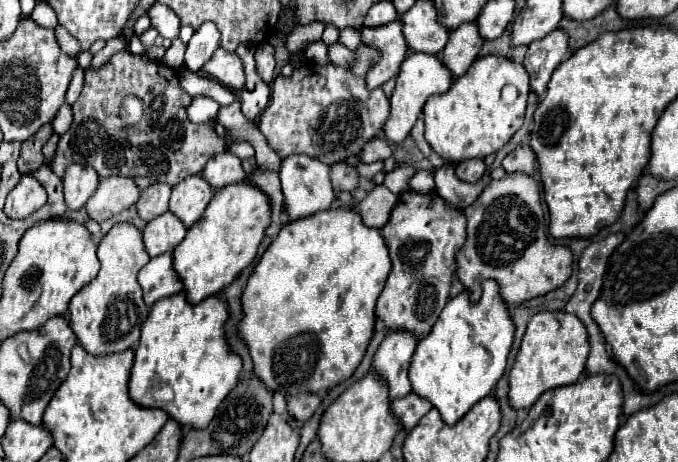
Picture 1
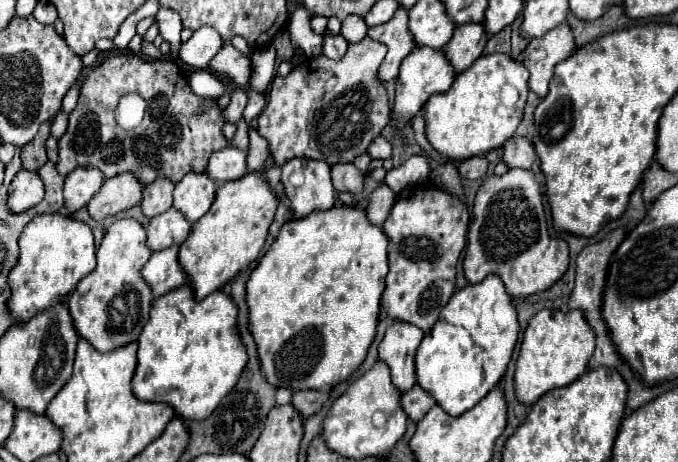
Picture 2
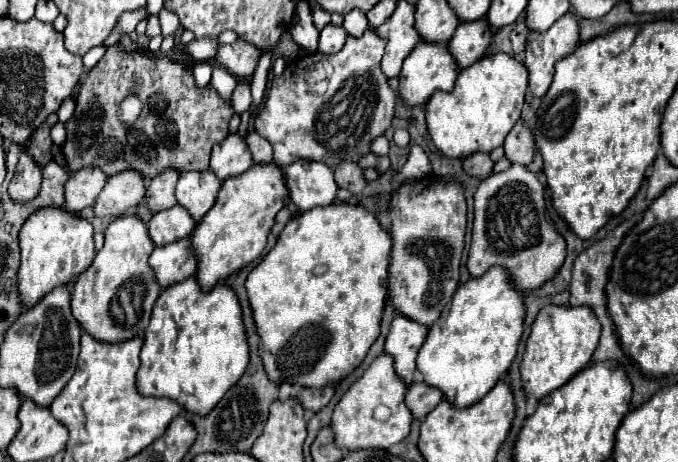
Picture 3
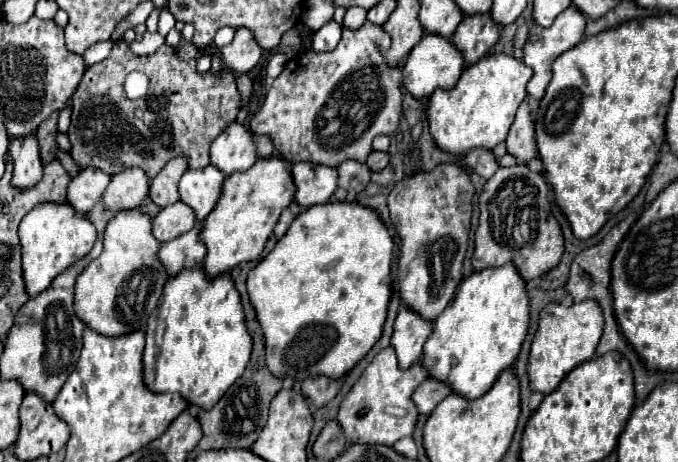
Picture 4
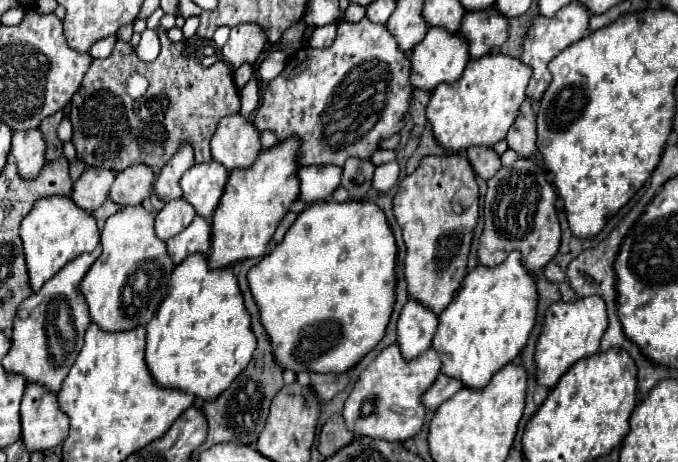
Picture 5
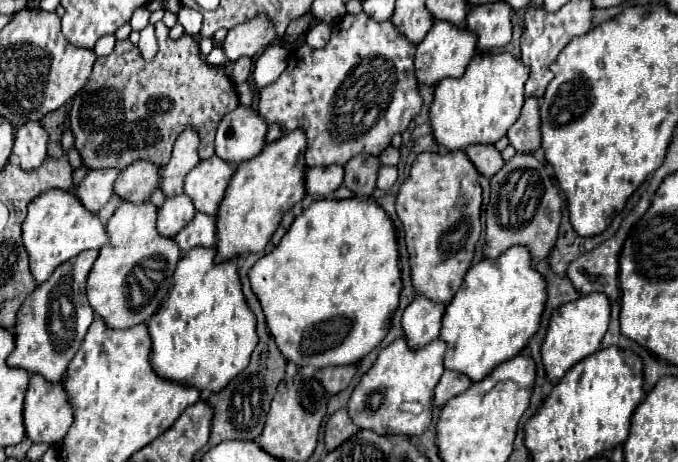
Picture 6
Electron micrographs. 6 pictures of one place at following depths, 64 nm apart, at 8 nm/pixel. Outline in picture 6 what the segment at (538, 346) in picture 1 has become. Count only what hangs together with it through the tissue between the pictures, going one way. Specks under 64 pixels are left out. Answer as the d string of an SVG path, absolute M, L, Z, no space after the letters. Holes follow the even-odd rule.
M584 294L574 302L564 304L552 314L546 340L542 344L542 362L546 376L552 382L558 382L576 362L594 354L602 346L602 338L610 322L610 302L606 294Z

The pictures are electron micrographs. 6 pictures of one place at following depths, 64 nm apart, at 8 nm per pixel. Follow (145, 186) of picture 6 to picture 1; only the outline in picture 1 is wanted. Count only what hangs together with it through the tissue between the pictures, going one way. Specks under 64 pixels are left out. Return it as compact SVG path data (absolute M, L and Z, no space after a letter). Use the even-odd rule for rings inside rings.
M112 176L100 182L94 196L86 202L86 212L92 220L104 222L112 218L114 214L120 214L122 210L134 206L140 198L138 186L132 182L132 178L120 178Z

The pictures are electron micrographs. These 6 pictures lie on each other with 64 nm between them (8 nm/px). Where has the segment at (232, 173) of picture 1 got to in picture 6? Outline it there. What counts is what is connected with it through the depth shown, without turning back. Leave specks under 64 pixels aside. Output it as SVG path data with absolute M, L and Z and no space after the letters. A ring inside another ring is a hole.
M238 104L228 112L216 132L216 156L232 166L258 156L266 144L268 122L256 114L252 106Z

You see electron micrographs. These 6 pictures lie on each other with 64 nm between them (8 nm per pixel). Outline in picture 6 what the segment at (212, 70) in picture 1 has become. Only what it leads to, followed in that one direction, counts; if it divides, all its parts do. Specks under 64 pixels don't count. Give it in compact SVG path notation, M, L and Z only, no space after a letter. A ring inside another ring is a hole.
M258 14L256 18L242 22L240 26L234 26L228 32L224 40L224 52L232 62L236 62L236 58L240 56L254 58L274 40L276 40L276 32L270 18L266 14Z

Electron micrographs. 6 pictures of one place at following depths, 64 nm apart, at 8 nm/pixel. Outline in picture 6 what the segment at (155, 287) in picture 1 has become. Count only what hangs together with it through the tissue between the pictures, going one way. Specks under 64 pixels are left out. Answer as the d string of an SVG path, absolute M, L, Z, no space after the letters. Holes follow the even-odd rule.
M198 212L174 240L182 252L188 252L192 246L216 246L216 218Z

